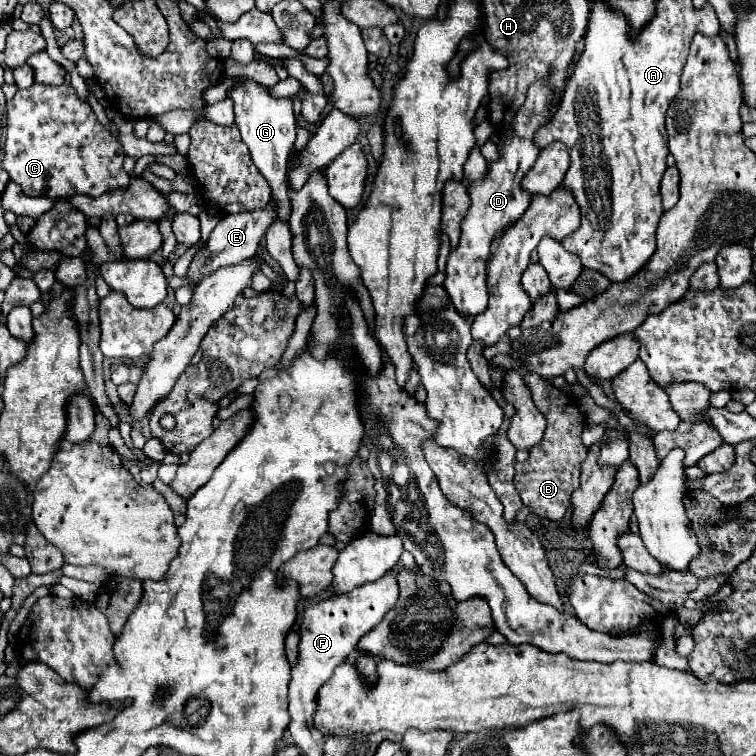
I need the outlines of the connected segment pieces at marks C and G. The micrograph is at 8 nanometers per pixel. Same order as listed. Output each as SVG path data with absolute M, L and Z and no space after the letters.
M34 84L28 90L18 90L8 102L8 136L6 136L6 158L2 166L8 170L10 180L22 186L28 196L46 196L52 200L64 199L75 194L102 196L110 190L124 188L130 176L122 168L122 146L118 140L96 120L92 108L78 100L70 84L42 86Z
M242 78L242 84L228 92L228 96L234 100L234 114L236 114L236 126L240 128L244 144L250 148L250 156L254 164L258 166L260 174L266 178L266 182L272 188L274 206L278 208L278 220L288 220L290 216L290 198L286 188L286 168L288 168L288 156L296 142L296 118L292 110L290 98L272 98L268 94L266 86L256 84L250 78Z

